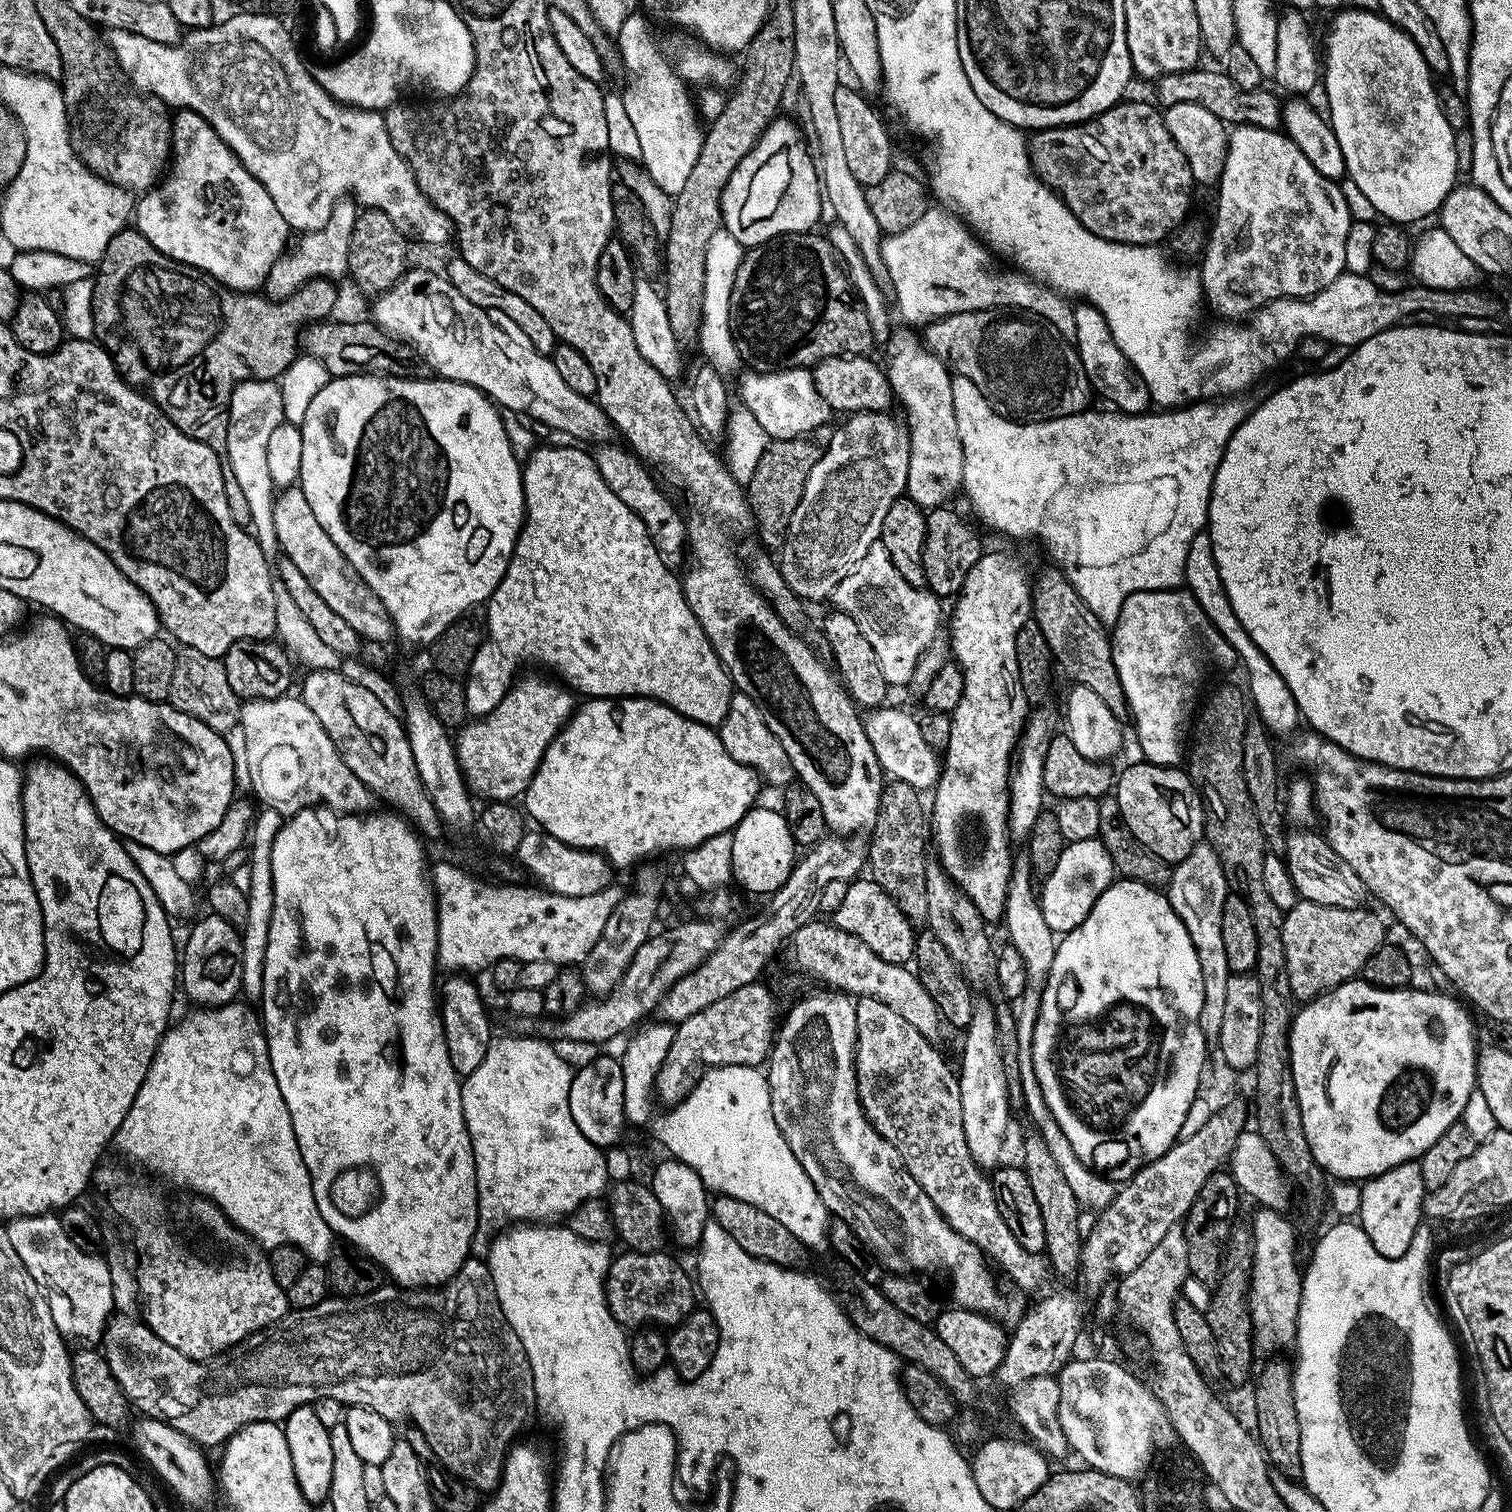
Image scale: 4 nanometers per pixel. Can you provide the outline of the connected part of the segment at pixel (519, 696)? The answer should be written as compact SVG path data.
M523 676L513 683L512 689L505 694L502 702L498 702L498 706L490 715L465 723L459 729L460 737L457 735L454 740L464 783L477 797L485 796L483 799L488 802L512 802L523 797L546 754L546 746L550 746L552 739L568 723L568 719L578 707L573 689L565 686L559 679L547 680L544 676Z

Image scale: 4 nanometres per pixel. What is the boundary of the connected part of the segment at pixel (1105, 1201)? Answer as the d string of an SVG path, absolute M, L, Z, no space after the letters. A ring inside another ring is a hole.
M1021 1027L1018 1032L1018 1043L1020 1046L1020 1071L1022 1073L1022 1083L1024 1086L1023 1101L1026 1102L1030 1116L1032 1118L1031 1127L1039 1132L1042 1142L1050 1149L1050 1154L1054 1162L1058 1162L1058 1170L1062 1170L1062 1175L1066 1178L1066 1183L1070 1185L1070 1190L1074 1190L1074 1198L1079 1202L1081 1209L1103 1210L1110 1206L1112 1199L1116 1197L1117 1185L1112 1185L1111 1179L1097 1174L1092 1169L1081 1163L1080 1159L1074 1154L1074 1146L1070 1146L1066 1134L1062 1134L1062 1126L1054 1119L1054 1114L1050 1114L1050 1106L1046 1106L1046 1098L1042 1094L1042 1086L1038 1086L1038 1078L1034 1072L1034 1062L1032 1061L1032 1029L1031 1027Z

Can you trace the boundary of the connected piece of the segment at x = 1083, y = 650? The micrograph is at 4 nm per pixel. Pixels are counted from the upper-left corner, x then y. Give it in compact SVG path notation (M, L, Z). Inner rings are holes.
M1055 566L1044 568L1035 573L1032 585L1032 610L1034 619L1042 630L1052 651L1052 659L1069 676L1072 684L1090 686L1106 706L1124 722L1129 719L1128 699L1122 690L1118 670L1112 657L1110 632L1099 618L1080 600L1076 587L1064 577L1063 571Z

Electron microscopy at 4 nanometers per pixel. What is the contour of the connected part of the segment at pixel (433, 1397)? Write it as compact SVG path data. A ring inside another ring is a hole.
M469 1258L465 1260L464 1265L458 1270L458 1274L454 1274L454 1278L450 1278L448 1283L442 1284L438 1288L388 1287L382 1286L365 1296L329 1298L310 1310L302 1310L301 1312L289 1310L276 1324L269 1324L263 1331L253 1331L239 1344L233 1345L228 1351L212 1357L211 1360L190 1358L186 1354L182 1354L182 1350L174 1350L174 1346L162 1342L162 1338L156 1336L148 1328L148 1325L139 1319L116 1314L109 1319L108 1327L105 1328L102 1337L104 1361L110 1366L110 1370L118 1382L118 1386L123 1390L124 1397L128 1399L129 1405L133 1409L137 1408L137 1413L168 1424L174 1430L181 1431L199 1446L223 1445L235 1432L242 1430L248 1424L257 1424L267 1420L283 1422L294 1410L315 1405L321 1398L334 1398L339 1404L345 1406L374 1410L374 1414L382 1414L382 1418L393 1422L412 1420L408 1422L411 1427L422 1430L426 1442L430 1442L430 1450L435 1459L439 1460L459 1480L475 1488L477 1492L491 1493L500 1484L504 1458L508 1455L510 1445L517 1439L515 1436L531 1422L532 1416L534 1417L536 1395L534 1394L534 1378L530 1370L530 1362L526 1358L526 1350L522 1346L518 1334L514 1334L510 1322L506 1322L506 1314L502 1314L502 1306L498 1302L498 1294L494 1290L494 1278L490 1274L487 1263L483 1259Z

